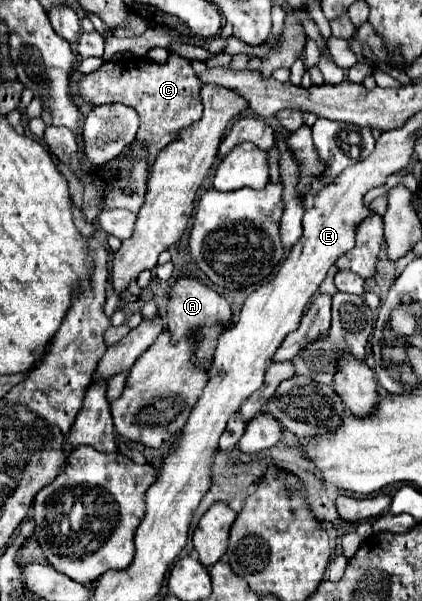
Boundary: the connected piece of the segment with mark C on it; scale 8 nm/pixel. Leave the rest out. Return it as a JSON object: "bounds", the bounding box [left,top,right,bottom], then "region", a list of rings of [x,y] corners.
{"bounds":[79,54,203,166],"region":[[[169,54],[165,64],[157,64],[149,58],[123,58],[123,62],[103,62],[97,72],[87,74],[79,80],[79,96],[85,104],[101,106],[121,102],[137,110],[141,124],[135,142],[141,142],[141,146],[149,150],[149,166],[153,164],[155,156],[177,138],[177,132],[181,128],[187,128],[201,118],[201,88],[203,82],[193,72],[191,62],[177,54]]]}

